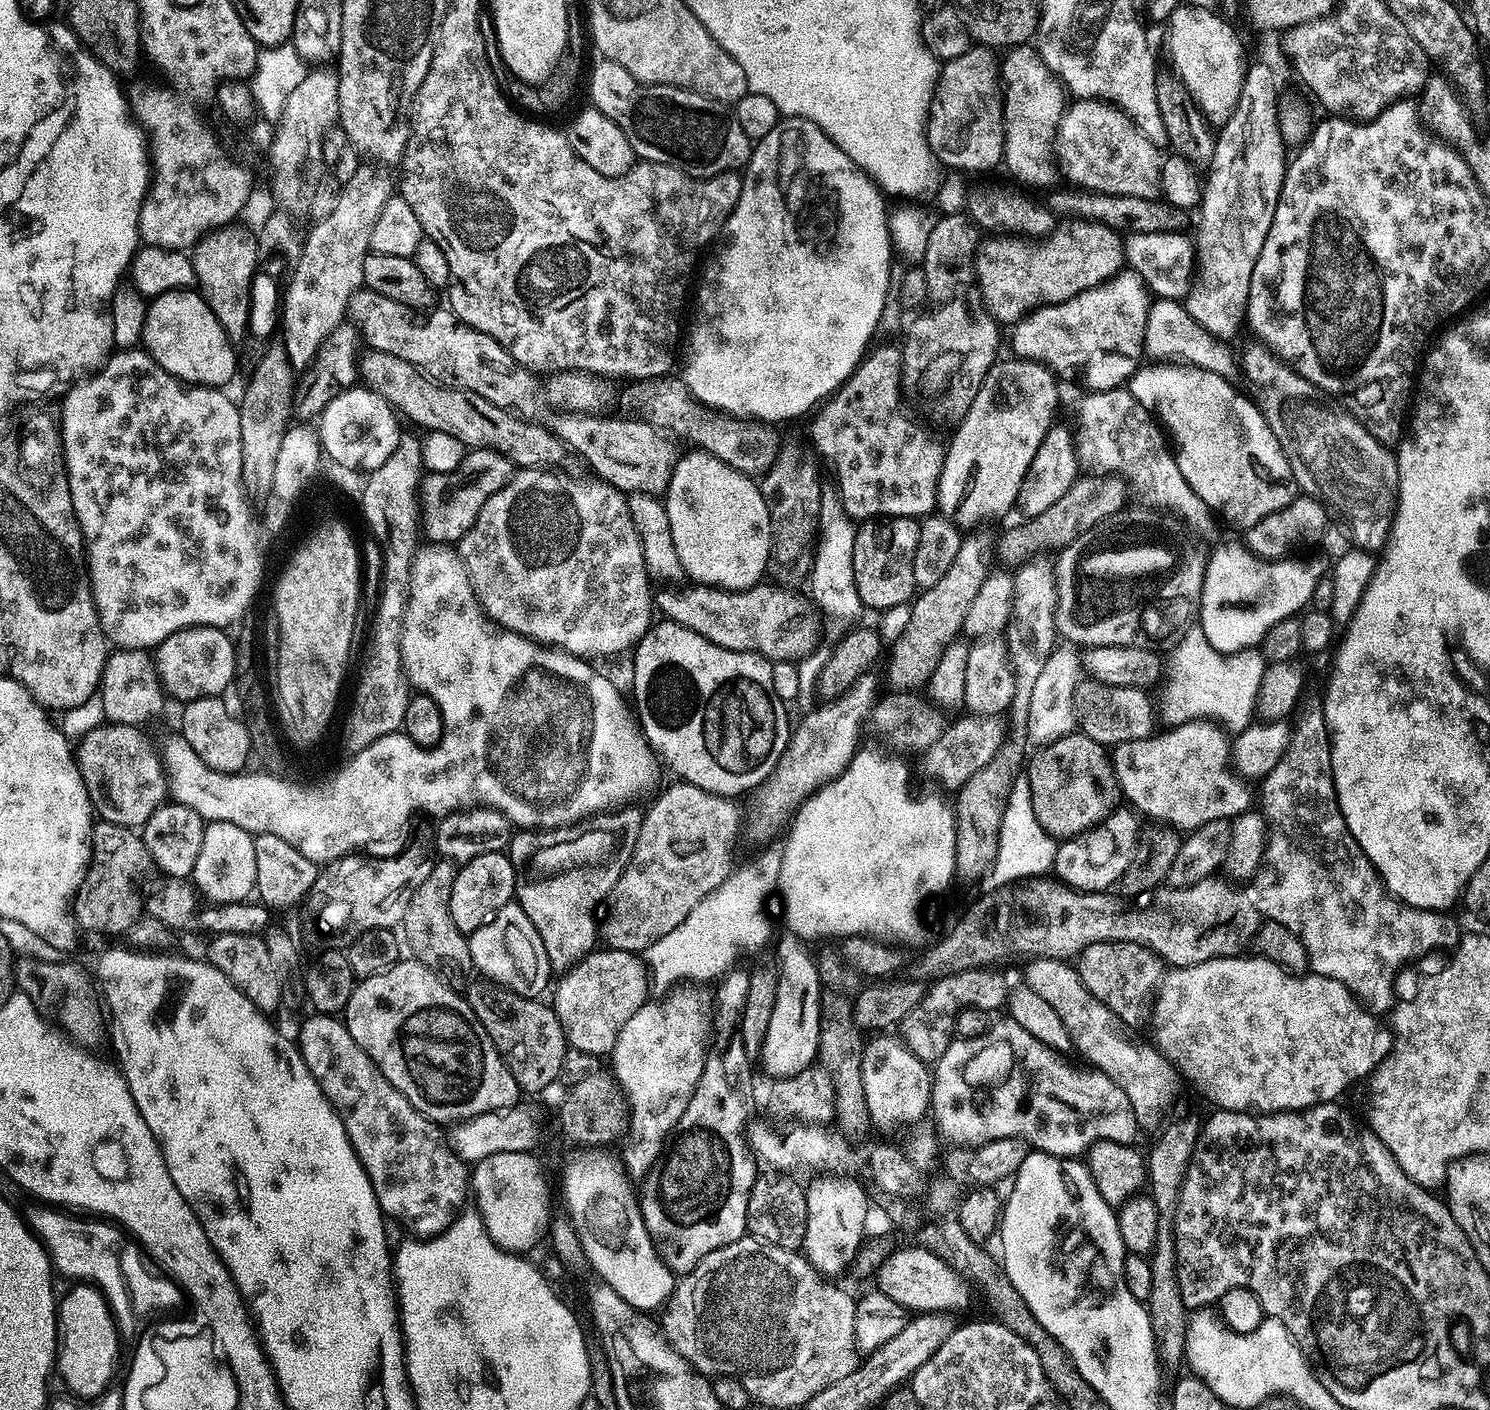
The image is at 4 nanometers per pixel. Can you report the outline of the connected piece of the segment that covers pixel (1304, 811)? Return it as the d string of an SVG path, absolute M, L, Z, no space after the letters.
M1316 710L1300 725L1295 725L1286 754L1282 754L1278 766L1274 766L1274 770L1270 770L1263 779L1262 811L1268 817L1270 833L1264 860L1254 877L1254 884L1260 887L1258 907L1268 920L1286 926L1286 930L1293 932L1302 946L1306 946L1308 962L1315 975L1342 982L1377 1013L1387 1013L1397 999L1392 989L1396 984L1396 975L1411 960L1427 952L1436 952L1439 948L1455 949L1460 943L1462 932L1456 929L1451 915L1412 908L1388 895L1387 888L1380 880L1380 873L1364 857L1364 852L1358 842L1354 842L1342 818L1332 781L1331 753L1332 743L1328 737L1324 713Z

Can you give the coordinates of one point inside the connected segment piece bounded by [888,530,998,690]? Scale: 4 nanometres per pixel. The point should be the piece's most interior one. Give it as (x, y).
(937, 618)

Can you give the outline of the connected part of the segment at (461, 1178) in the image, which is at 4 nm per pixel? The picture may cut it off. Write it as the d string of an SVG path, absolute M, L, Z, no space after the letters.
M312 1014L300 1028L298 1047L322 1094L326 1094L338 1118L342 1118L342 1126L346 1126L346 1134L370 1178L370 1186L374 1186L374 1198L378 1198L380 1211L385 1217L405 1220L420 1238L438 1236L448 1229L461 1211L460 1203L469 1199L470 1168L442 1140L440 1145L432 1129L435 1128L433 1121L423 1116L397 1088L390 1086L382 1070L374 1066L370 1054L350 1038L343 1019L332 1014Z

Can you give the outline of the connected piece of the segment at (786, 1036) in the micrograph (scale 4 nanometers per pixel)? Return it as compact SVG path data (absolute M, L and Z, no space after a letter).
M784 934L776 944L776 997L774 1014L770 1014L770 1030L760 1051L759 1061L772 1078L793 1076L813 1067L818 1056L818 1030L820 1029L820 969L818 960L808 953L809 945L800 937Z

